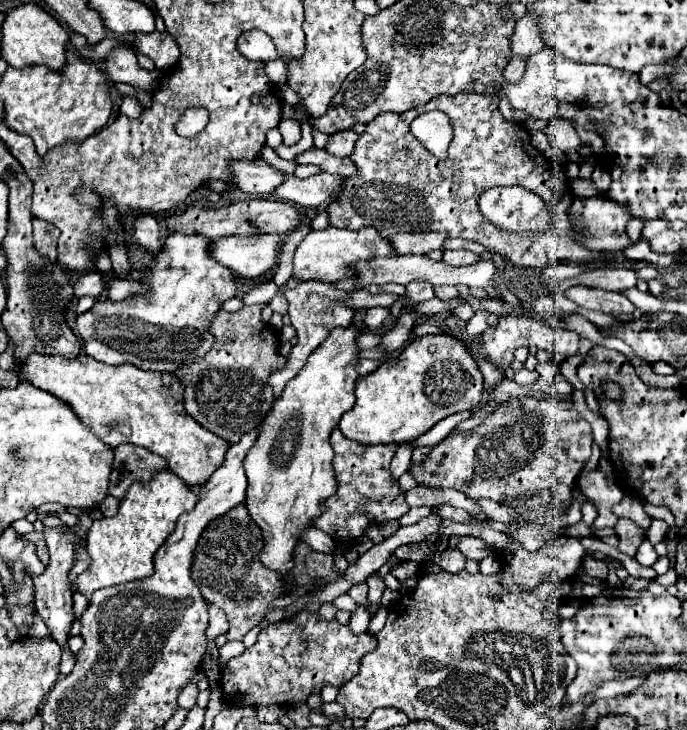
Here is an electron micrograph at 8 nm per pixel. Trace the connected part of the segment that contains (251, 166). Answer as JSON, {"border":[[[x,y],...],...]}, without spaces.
{"border":[[[262,157],[252,159],[248,163],[232,163],[230,167],[232,183],[236,183],[242,191],[252,195],[268,195],[288,179],[288,175],[266,163]]]}

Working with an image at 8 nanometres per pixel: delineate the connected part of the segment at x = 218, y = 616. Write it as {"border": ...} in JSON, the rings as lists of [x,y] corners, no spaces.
{"border":[[[208,607],[210,613],[210,621],[208,621],[208,639],[214,641],[220,633],[228,631],[228,619],[224,615],[224,611],[220,611],[218,607]]]}

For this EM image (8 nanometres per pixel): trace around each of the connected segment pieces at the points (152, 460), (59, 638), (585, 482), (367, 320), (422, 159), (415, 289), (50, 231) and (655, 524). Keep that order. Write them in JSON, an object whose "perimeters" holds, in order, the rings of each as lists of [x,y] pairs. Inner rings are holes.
{"perimeters":[[[[120,445],[114,449],[114,471],[110,475],[110,495],[122,499],[132,483],[150,483],[158,471],[166,471],[164,459],[144,447]]],[[[44,529],[46,545],[50,551],[50,563],[44,571],[44,575],[34,579],[34,595],[36,595],[36,611],[42,617],[42,621],[48,625],[52,639],[66,651],[72,653],[68,647],[68,633],[74,621],[72,615],[72,601],[68,599],[68,567],[72,567],[72,543],[68,543],[68,535],[56,529]]],[[[588,473],[586,477],[580,479],[580,489],[594,503],[594,507],[598,511],[598,517],[594,519],[594,523],[590,527],[592,529],[616,527],[618,515],[612,511],[612,507],[622,501],[624,487],[610,481],[608,475],[604,475],[604,473]]],[[[374,307],[374,309],[368,309],[366,315],[364,315],[364,325],[368,329],[376,329],[382,325],[382,321],[390,315],[390,309],[384,309],[384,307]]],[[[440,95],[430,103],[404,113],[380,113],[376,119],[366,123],[364,133],[356,141],[352,161],[356,167],[360,167],[360,171],[344,181],[344,191],[336,197],[336,203],[330,203],[326,209],[330,213],[332,227],[344,227],[352,231],[376,227],[388,237],[396,233],[446,231],[448,237],[478,241],[490,253],[500,253],[516,267],[542,269],[552,263],[576,263],[584,267],[614,265],[608,253],[592,251],[580,243],[580,233],[572,229],[567,213],[572,199],[562,200],[562,215],[556,215],[552,231],[536,237],[504,235],[504,231],[492,227],[484,215],[480,215],[476,195],[496,187],[492,183],[528,187],[550,208],[559,203],[552,192],[558,175],[550,167],[548,159],[532,147],[528,129],[522,123],[502,117],[498,111],[498,95]],[[432,109],[444,111],[450,117],[454,131],[450,141],[452,149],[448,147],[446,159],[436,159],[426,147],[420,147],[418,139],[410,133],[410,123],[420,113]]],[[[412,281],[406,285],[406,297],[414,303],[420,303],[420,301],[432,299],[434,291],[432,291],[432,285],[426,281]]],[[[34,219],[34,247],[36,251],[46,257],[50,263],[56,263],[58,259],[58,251],[56,251],[56,245],[58,245],[58,229],[48,223],[48,221],[42,221],[42,219]]],[[[652,521],[650,529],[648,529],[648,535],[646,535],[646,539],[648,539],[652,545],[656,545],[656,543],[664,541],[666,533],[668,533],[668,525],[666,525],[664,521]]]]}

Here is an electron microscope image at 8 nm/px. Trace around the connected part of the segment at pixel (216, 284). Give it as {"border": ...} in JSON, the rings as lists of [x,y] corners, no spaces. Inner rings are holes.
{"border":[[[182,231],[172,233],[164,241],[164,251],[154,259],[156,263],[152,265],[150,273],[140,279],[142,283],[150,285],[150,291],[146,295],[132,295],[120,303],[98,301],[88,313],[76,319],[78,333],[84,341],[84,353],[108,365],[130,363],[140,369],[166,373],[174,373],[176,369],[190,365],[206,355],[214,343],[214,335],[210,333],[212,319],[216,317],[222,303],[226,299],[232,299],[236,293],[236,275],[228,267],[220,265],[208,251],[212,251],[212,241],[208,237],[198,233],[186,235]]]}

